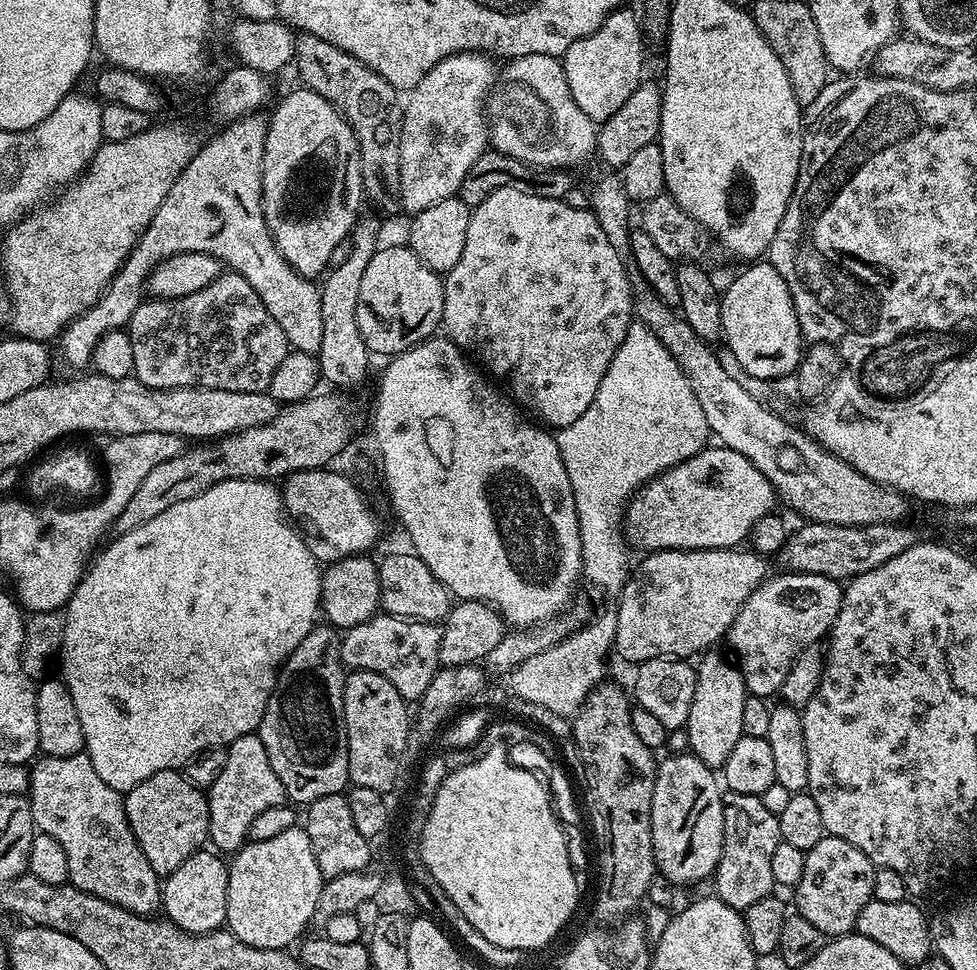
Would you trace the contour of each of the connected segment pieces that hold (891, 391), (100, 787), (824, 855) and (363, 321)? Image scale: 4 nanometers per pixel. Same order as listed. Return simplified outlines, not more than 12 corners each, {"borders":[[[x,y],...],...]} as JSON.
{"borders":[[[917,332],[871,349],[864,387],[915,393],[957,355],[950,337]],[[87,752],[31,765],[35,831],[70,883],[139,916],[161,877]],[[824,835],[803,853],[795,911],[825,937],[849,935],[877,867]],[[407,246],[377,247],[358,286],[369,353],[441,327],[444,281]]]}

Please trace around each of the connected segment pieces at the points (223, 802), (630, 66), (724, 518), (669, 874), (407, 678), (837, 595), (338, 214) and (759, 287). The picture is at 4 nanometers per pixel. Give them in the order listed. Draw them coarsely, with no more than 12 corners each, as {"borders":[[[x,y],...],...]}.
{"borders":[[[259,734],[227,745],[206,795],[211,847],[239,852],[286,800]],[[611,12],[562,57],[582,114],[606,121],[645,75],[637,13]],[[706,446],[634,493],[633,549],[735,548],[777,507],[762,470]],[[691,752],[659,761],[659,875],[696,884],[724,845],[717,773]],[[377,614],[341,635],[345,669],[404,700],[442,667],[439,623]],[[787,570],[726,635],[749,693],[779,693],[831,633],[841,581]],[[322,94],[270,115],[262,214],[319,277],[364,199],[360,147]],[[752,262],[723,289],[723,343],[779,382],[802,355],[782,274]]]}

